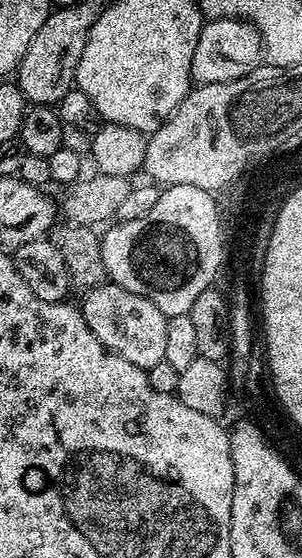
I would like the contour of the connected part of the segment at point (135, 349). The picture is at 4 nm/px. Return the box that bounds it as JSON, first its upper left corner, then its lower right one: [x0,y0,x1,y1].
[80,284,167,370]

